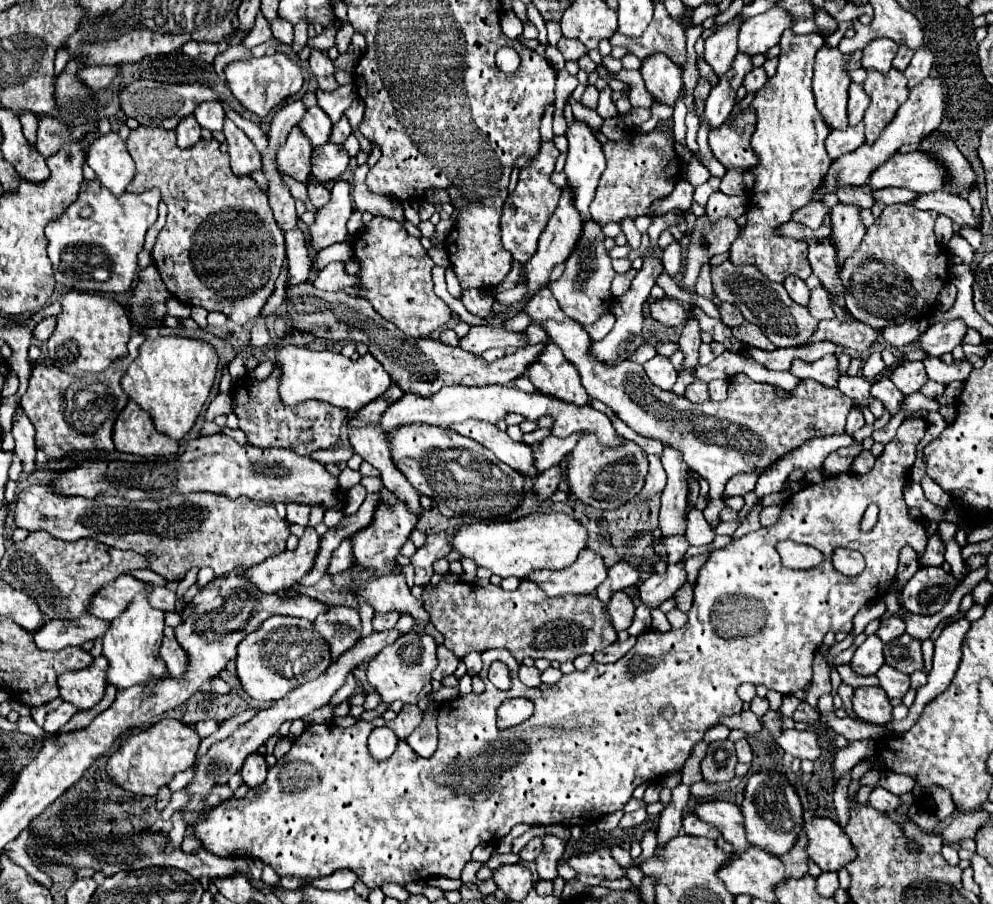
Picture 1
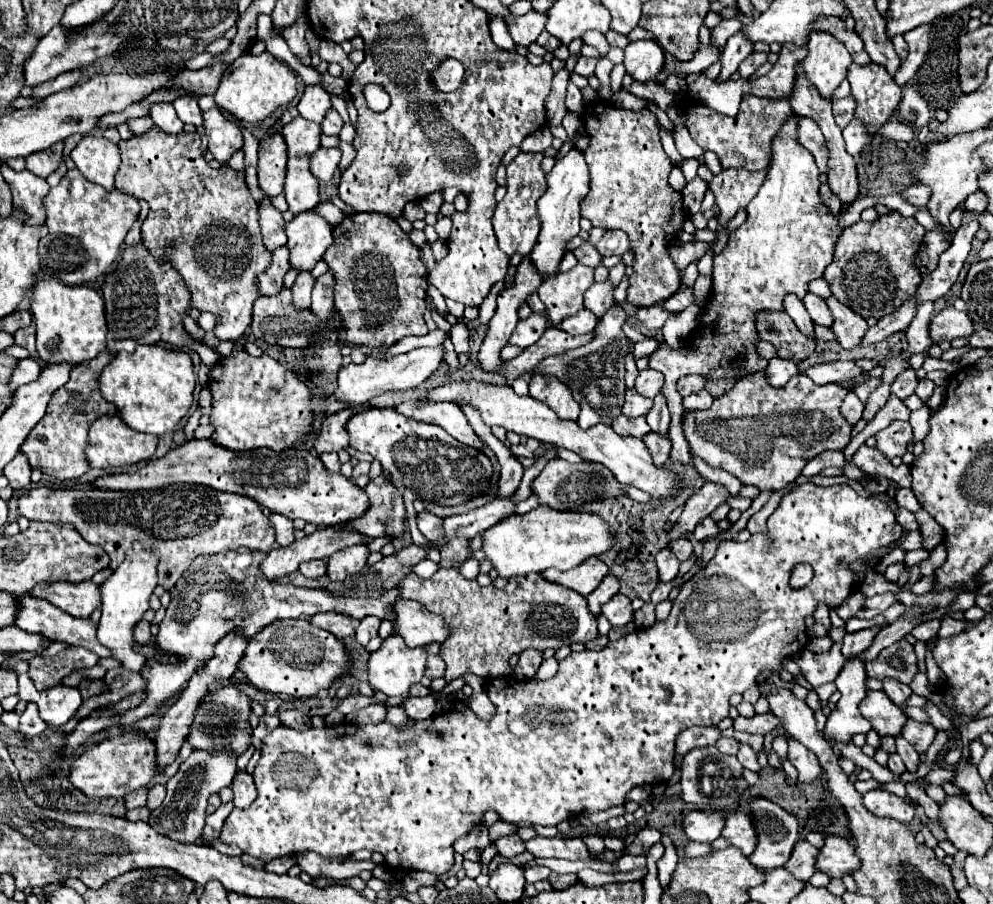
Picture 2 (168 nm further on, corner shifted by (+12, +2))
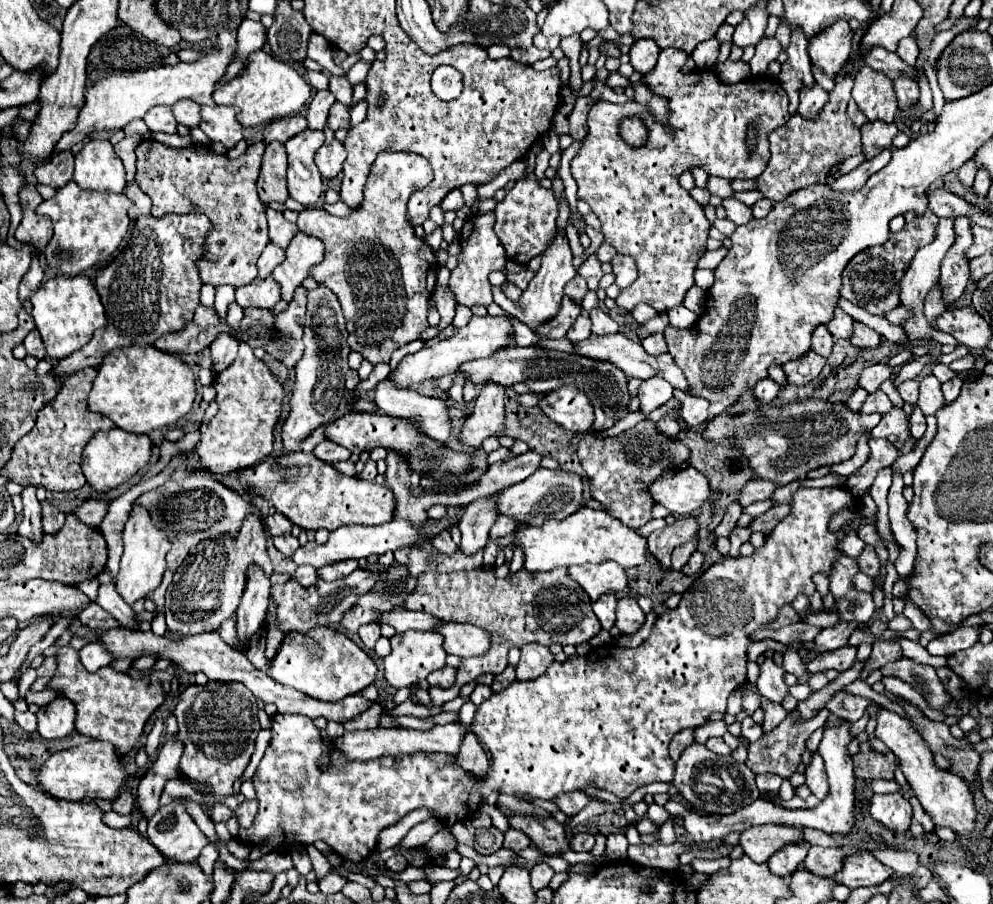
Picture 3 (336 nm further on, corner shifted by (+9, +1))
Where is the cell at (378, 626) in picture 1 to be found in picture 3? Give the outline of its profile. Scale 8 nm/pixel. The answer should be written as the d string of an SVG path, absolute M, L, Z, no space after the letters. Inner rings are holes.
M377 622L365 624L365 626L359 628L359 638L365 644L365 648L369 648L369 650L373 650L375 642L379 640L379 636L381 636L381 632L379 632L379 624Z

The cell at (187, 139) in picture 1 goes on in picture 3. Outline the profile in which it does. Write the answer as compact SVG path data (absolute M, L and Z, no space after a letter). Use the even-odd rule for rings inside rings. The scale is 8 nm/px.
M153 106L143 120L147 128L153 132L165 132L165 134L177 132L177 120L171 112L171 106Z

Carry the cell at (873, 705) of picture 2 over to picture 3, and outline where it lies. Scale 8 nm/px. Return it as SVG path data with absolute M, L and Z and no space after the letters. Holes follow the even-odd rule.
M881 708L875 718L877 718L875 736L881 742L885 742L891 748L891 752L899 758L901 770L903 770L911 790L919 798L925 812L933 818L935 826L951 828L957 836L973 834L977 812L975 812L973 794L969 792L967 782L947 770L935 768L933 752L927 748L927 744L921 740L921 736L917 736L917 732L913 732L913 726L905 718L901 718L899 714L895 714L893 710L887 710L887 708Z

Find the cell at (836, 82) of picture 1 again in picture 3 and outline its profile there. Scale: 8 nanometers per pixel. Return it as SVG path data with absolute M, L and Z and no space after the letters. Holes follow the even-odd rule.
M837 20L833 26L825 28L821 36L809 42L811 64L817 66L831 80L839 80L847 66L851 54L851 28L845 20Z

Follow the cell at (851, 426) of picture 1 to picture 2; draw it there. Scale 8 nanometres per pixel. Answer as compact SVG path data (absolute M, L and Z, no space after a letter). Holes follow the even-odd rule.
M848 393L848 397L842 403L842 415L846 417L846 421L858 423L862 419L862 411L864 411L864 403L854 393Z

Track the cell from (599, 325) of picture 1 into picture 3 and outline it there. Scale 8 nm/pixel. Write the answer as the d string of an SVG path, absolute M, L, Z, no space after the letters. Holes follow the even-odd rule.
M579 316L577 322L569 328L567 338L569 338L571 342L581 342L581 340L585 340L585 338L589 338L589 336L591 336L591 320L585 318L585 316Z

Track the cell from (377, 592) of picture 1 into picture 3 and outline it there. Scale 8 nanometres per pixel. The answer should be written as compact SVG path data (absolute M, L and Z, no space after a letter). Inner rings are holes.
M439 622L435 632L443 634L445 652L461 656L461 658L481 656L489 648L489 634L473 624Z

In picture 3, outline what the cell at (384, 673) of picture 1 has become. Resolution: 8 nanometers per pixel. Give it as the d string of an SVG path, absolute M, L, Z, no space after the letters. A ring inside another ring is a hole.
M403 632L391 638L391 654L383 658L383 678L395 690L419 684L425 680L433 670L445 666L445 650L443 650L443 636L437 632Z

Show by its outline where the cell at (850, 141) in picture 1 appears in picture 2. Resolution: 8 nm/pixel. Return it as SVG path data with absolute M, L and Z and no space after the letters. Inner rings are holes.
M852 119L848 123L848 127L844 129L844 141L846 141L846 151L854 157L858 157L868 145L870 145L870 139L874 135L866 131L864 123L860 123L858 119Z

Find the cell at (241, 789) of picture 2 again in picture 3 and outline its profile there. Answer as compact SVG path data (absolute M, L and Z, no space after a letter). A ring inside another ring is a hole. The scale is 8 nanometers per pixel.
M243 800L239 804L239 808L235 810L235 814L239 818L239 826L249 826L253 822L253 818L257 814L257 806L259 806L257 800Z

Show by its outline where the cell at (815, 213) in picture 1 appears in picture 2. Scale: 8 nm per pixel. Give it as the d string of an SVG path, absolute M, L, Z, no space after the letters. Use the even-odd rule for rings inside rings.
M822 183L820 193L822 193L824 203L830 207L830 211L832 211L832 213L838 213L838 211L840 211L840 207L842 207L842 201L834 195L834 191L830 191L830 185L828 185L828 183Z

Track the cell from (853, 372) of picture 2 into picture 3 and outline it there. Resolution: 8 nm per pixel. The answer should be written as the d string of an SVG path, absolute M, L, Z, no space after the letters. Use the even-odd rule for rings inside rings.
M873 364L867 366L859 374L859 386L863 386L867 392L875 392L883 380L887 380L893 374L893 370L887 364Z

